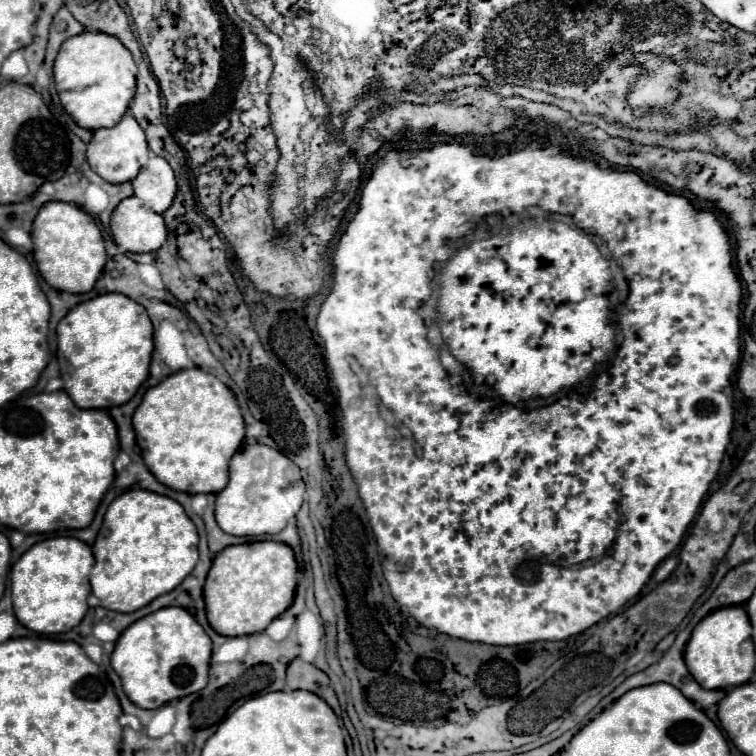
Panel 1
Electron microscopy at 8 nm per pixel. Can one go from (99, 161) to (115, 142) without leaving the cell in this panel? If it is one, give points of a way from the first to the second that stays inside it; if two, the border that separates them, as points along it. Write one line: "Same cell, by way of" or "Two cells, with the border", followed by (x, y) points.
Same cell, by way of (111, 154)

